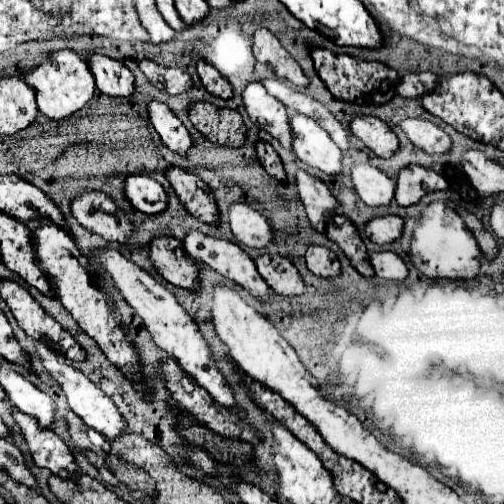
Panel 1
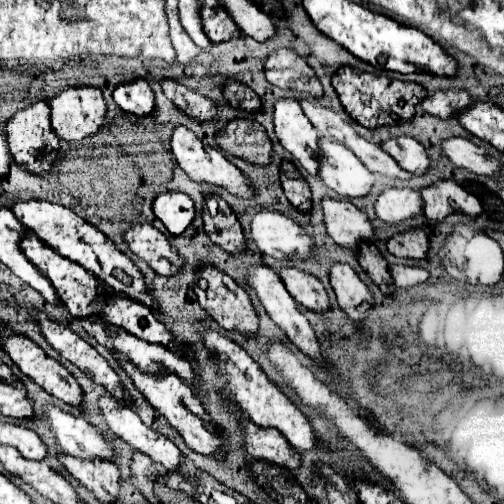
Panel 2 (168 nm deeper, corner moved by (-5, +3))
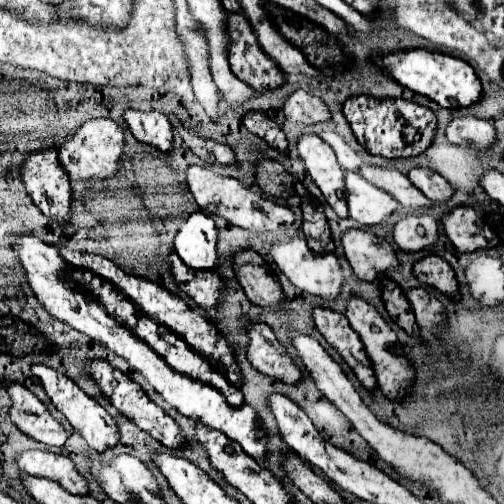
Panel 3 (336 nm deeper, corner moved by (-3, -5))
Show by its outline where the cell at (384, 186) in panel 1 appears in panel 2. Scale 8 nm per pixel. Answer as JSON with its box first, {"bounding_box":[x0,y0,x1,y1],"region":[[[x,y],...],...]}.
{"bounding_box":[376,188,424,224],"region":[[[386,188],[376,200],[376,214],[386,224],[400,224],[416,218],[422,210],[424,204],[420,204],[420,194],[408,188]]]}

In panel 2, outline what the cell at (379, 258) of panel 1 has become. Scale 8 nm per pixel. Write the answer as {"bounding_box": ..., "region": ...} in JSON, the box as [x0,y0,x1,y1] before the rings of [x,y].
{"bounding_box":[390,266,430,290],"region":[[[390,266],[390,274],[394,278],[394,284],[404,290],[418,286],[418,284],[424,284],[430,276],[426,270],[412,268],[412,266]]]}

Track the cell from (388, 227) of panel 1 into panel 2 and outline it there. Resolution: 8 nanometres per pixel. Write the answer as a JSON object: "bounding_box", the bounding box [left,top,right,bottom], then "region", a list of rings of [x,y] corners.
{"bounding_box":[388,230,430,260],"region":[[[412,230],[388,240],[390,254],[400,258],[424,260],[428,256],[428,248],[430,248],[430,238],[426,236],[424,230]]]}

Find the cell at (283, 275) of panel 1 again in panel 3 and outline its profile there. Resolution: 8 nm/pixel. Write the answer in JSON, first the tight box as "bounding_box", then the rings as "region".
{"bounding_box":[312,306,376,390],"region":[[[314,306],[312,316],[314,316],[314,324],[316,324],[318,332],[324,336],[324,340],[340,352],[340,356],[354,370],[358,380],[366,388],[372,390],[376,386],[372,364],[370,364],[370,360],[368,360],[368,356],[362,348],[362,342],[360,342],[358,334],[350,328],[346,316],[338,314],[338,312],[332,312],[328,308],[324,310],[322,306]]]}

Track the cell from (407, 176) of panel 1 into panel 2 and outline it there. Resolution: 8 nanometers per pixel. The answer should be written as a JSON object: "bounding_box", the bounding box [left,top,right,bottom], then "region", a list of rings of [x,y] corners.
{"bounding_box":[420,180,482,222],"region":[[[454,180],[436,182],[434,186],[424,188],[420,194],[424,198],[424,216],[434,222],[442,222],[452,212],[464,212],[472,218],[482,214],[480,200]]]}

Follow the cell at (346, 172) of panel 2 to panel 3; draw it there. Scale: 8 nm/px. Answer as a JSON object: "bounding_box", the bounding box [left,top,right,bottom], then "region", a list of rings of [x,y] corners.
{"bounding_box":[344,172,398,226],"region":[[[344,172],[344,182],[346,182],[346,204],[350,218],[360,222],[362,226],[372,226],[386,222],[388,216],[398,208],[398,202],[370,184],[366,178],[362,178],[358,172]]]}

